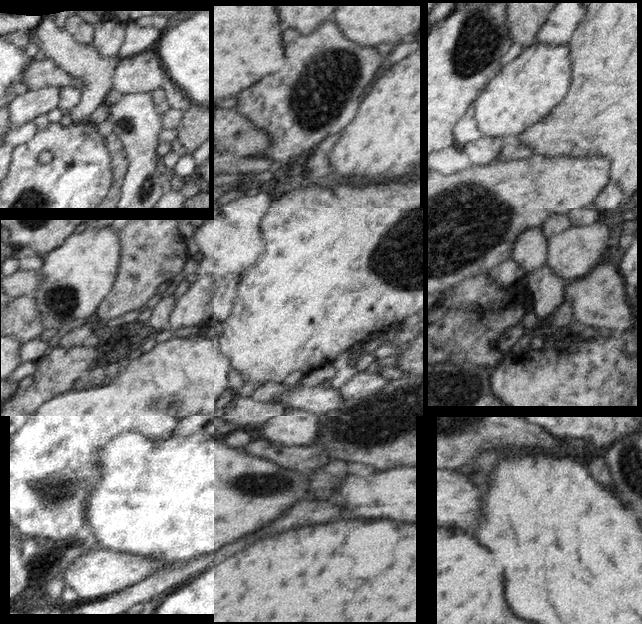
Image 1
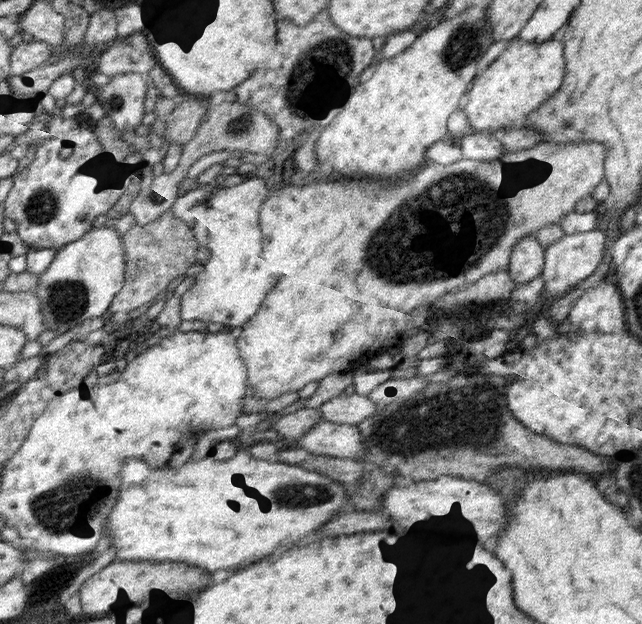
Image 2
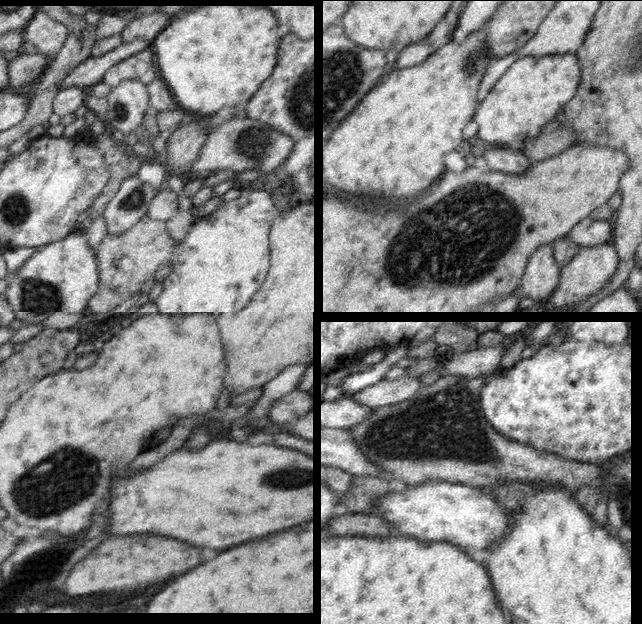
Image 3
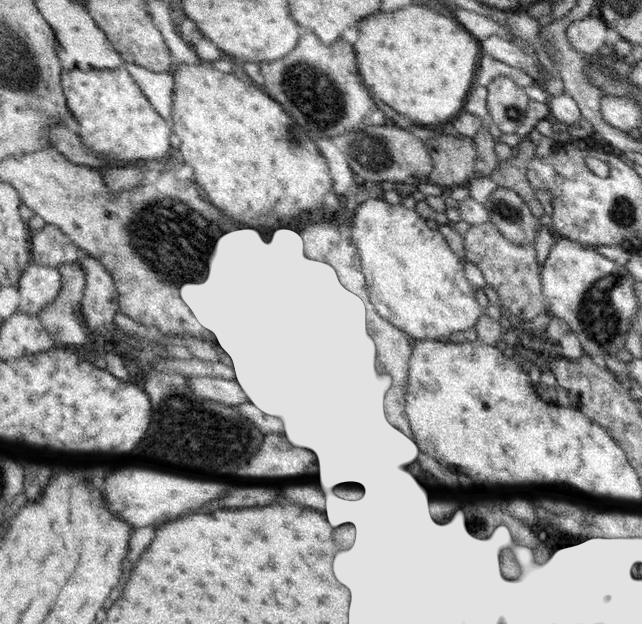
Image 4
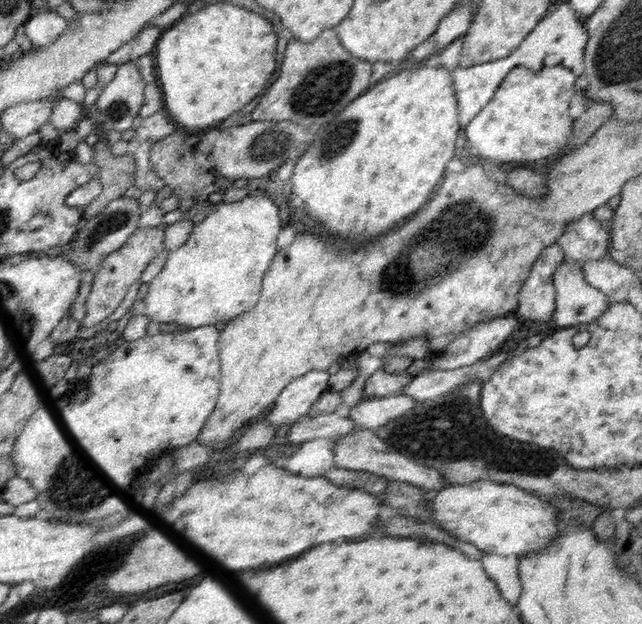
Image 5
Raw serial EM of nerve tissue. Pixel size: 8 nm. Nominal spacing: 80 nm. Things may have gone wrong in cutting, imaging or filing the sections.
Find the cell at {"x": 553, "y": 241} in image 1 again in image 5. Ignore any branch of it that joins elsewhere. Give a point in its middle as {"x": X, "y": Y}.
{"x": 615, "y": 280}

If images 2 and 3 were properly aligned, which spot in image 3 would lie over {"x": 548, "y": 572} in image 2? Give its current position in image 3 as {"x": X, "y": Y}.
{"x": 524, "y": 575}

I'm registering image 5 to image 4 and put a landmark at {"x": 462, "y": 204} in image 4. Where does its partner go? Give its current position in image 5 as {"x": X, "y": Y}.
{"x": 169, "y": 202}

